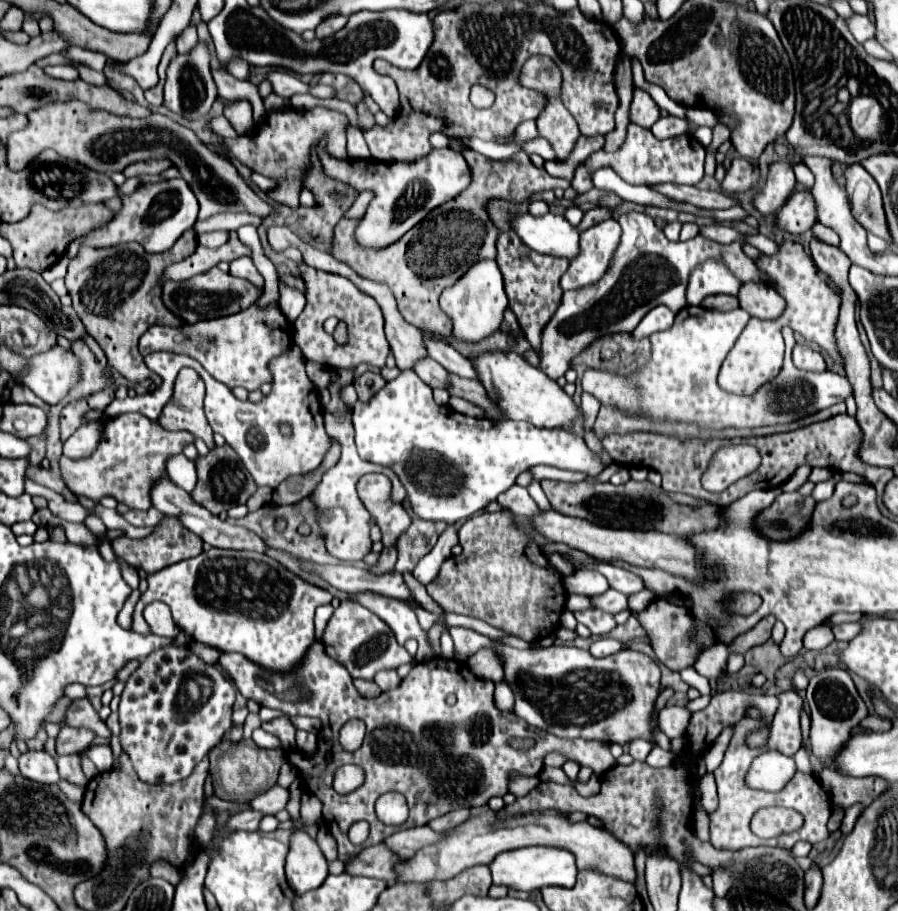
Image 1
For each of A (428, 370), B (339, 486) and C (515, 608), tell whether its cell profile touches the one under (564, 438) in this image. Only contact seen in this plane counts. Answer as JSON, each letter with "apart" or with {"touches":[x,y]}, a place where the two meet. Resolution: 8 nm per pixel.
{"A":{"touches":[421,379]},"B":{"touches":[371,461]},"C":{"touches":[437,573]}}

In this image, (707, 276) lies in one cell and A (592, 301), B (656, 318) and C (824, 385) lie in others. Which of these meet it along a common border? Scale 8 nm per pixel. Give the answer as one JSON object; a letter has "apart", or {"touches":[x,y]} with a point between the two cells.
{"A":{"touches":[703,263]},"B":"apart","C":{"touches":[694,305]}}

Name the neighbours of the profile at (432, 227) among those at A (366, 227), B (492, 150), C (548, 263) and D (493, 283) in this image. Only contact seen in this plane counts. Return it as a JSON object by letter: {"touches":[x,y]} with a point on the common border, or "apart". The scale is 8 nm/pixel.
{"A":{"touches":[421,219]},"B":{"touches":[491,157]},"C":{"touches":[495,246]},"D":{"touches":[452,284]}}

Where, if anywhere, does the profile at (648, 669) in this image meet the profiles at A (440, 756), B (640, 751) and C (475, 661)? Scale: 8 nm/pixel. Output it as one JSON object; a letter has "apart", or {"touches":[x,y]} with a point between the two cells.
{"A":{"touches":[558,735]},"B":{"touches":[642,739]},"C":{"touches":[495,654]}}

